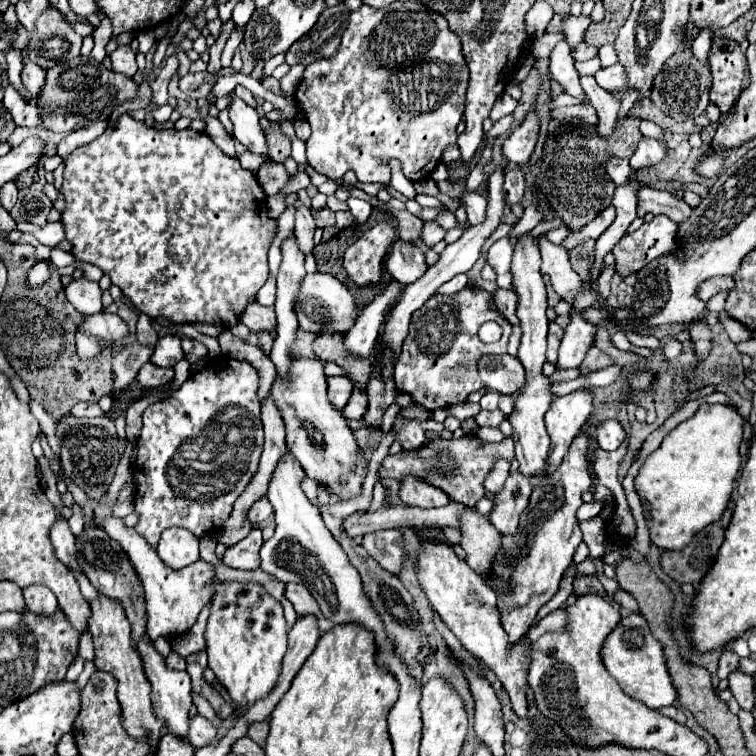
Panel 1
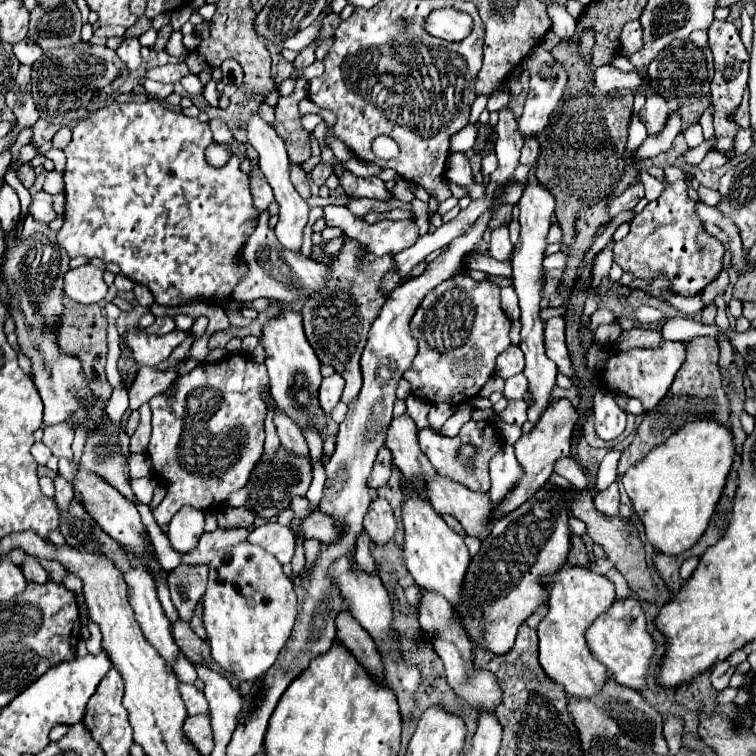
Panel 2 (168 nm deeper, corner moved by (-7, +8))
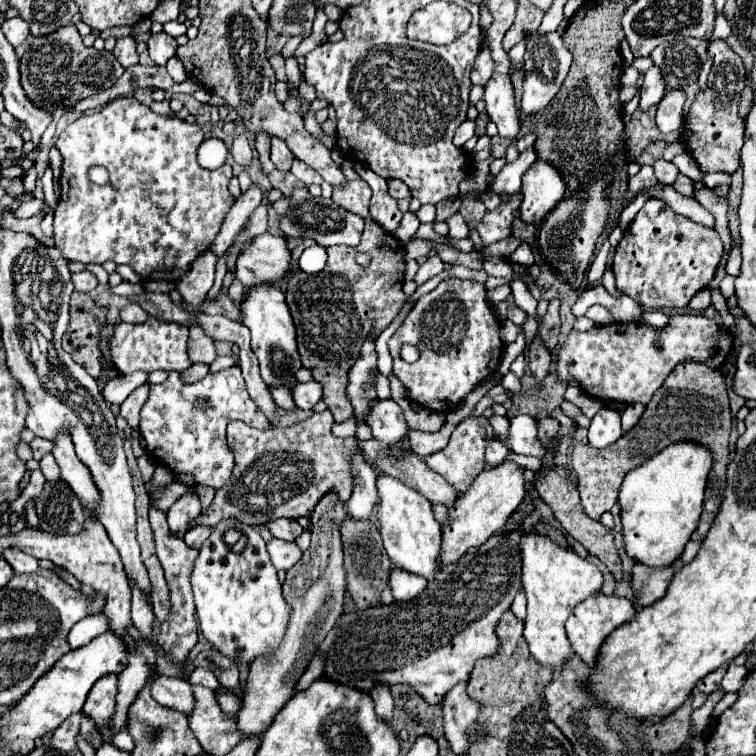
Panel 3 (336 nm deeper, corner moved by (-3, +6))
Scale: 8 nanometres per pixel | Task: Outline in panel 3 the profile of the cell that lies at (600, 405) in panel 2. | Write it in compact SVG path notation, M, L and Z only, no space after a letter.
M601 408L589 426L589 444L593 448L605 448L621 438L621 414L611 408Z

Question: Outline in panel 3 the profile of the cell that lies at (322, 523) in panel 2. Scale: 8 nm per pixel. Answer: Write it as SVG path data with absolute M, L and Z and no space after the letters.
M279 518L279 520L275 520L275 522L269 522L267 526L269 526L269 530L271 530L271 534L273 534L275 538L289 540L289 542L293 542L293 540L295 540L297 536L301 536L301 532L303 532L303 528L301 528L295 520L289 520L289 518Z

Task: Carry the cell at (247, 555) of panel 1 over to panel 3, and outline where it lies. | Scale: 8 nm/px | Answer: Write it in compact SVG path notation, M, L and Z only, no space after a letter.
M273 538L271 542L267 542L267 550L277 570L289 570L301 558L301 550L297 548L295 542L283 542L279 538Z

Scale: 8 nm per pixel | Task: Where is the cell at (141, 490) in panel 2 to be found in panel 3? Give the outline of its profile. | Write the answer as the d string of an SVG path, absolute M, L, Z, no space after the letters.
M151 508L149 510L149 522L151 522L153 534L155 534L157 558L163 566L163 570L165 570L165 578L167 578L167 584L169 584L171 608L173 610L171 610L169 618L161 624L161 630L157 634L156 641L167 652L167 658L171 658L179 666L185 666L187 656L197 642L197 620L195 620L195 602L193 602L193 592L191 592L191 570L193 570L193 562L199 556L199 550L191 548L183 540L171 536L169 526L167 526L167 518L165 518L165 514L159 514L159 512L161 510Z

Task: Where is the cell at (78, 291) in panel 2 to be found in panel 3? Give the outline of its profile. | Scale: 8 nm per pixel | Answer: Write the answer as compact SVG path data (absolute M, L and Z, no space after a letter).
M83 270L83 272L77 272L77 274L71 274L71 280L73 280L73 286L77 292L93 292L97 288L97 278L89 272L89 270Z

